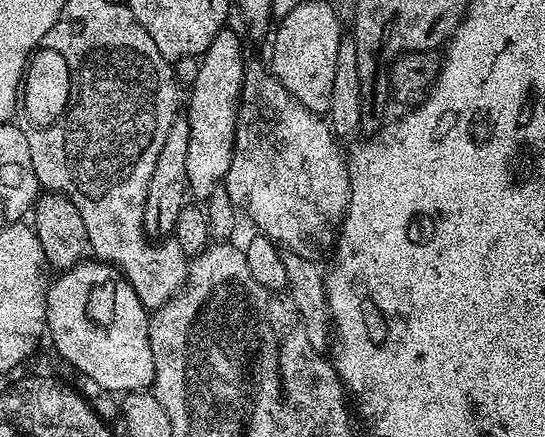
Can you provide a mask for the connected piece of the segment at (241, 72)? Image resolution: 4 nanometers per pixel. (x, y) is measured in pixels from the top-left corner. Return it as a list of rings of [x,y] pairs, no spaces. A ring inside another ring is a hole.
[[[223,29],[212,37],[212,45],[197,60],[194,88],[190,91],[190,140],[186,182],[191,196],[206,201],[213,190],[230,172],[234,156],[234,131],[240,122],[242,82],[246,76],[248,59],[242,56],[242,43],[231,29]]]

